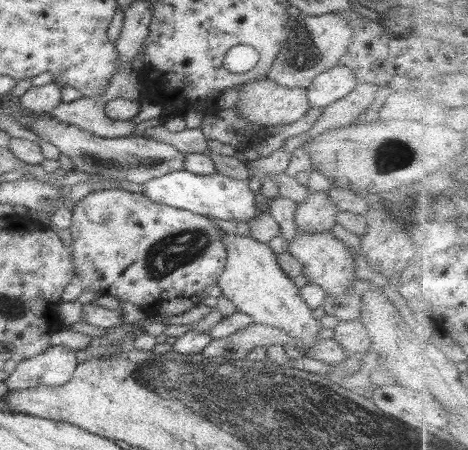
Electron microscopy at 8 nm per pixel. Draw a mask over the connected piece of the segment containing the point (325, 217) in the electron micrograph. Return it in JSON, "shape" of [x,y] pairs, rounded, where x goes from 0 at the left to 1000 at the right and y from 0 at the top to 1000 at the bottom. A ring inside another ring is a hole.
{"shape":[[[660,420],[662,436],[635,453],[630,493],[635,511],[654,520],[688,520],[703,513],[718,496],[724,467],[703,442],[703,422]]]}

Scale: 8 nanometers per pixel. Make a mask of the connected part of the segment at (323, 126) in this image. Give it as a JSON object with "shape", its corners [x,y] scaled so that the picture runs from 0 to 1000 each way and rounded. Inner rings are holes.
{"shape":[[[765,187],[756,204],[692,238],[688,256],[654,298],[660,304],[673,304],[699,289],[744,282],[799,227],[803,204],[808,204],[808,191],[799,187]]]}

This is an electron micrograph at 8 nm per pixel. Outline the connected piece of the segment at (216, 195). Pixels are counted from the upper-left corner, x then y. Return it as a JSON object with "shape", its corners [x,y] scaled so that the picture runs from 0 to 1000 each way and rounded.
{"shape":[[[391,373],[333,396],[321,396],[303,409],[303,431],[344,456],[370,458],[415,476],[432,476],[470,489],[532,491],[547,482],[543,424],[530,416],[530,398],[506,400],[470,389],[421,389],[397,382]]]}

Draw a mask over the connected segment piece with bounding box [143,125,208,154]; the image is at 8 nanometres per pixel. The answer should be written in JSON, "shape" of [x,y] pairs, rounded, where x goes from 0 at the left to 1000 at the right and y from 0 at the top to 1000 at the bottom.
{"shape":[[[348,278],[314,287],[306,302],[316,309],[363,320],[389,340],[440,340],[444,320],[425,284],[397,284],[389,293],[361,293]]]}

